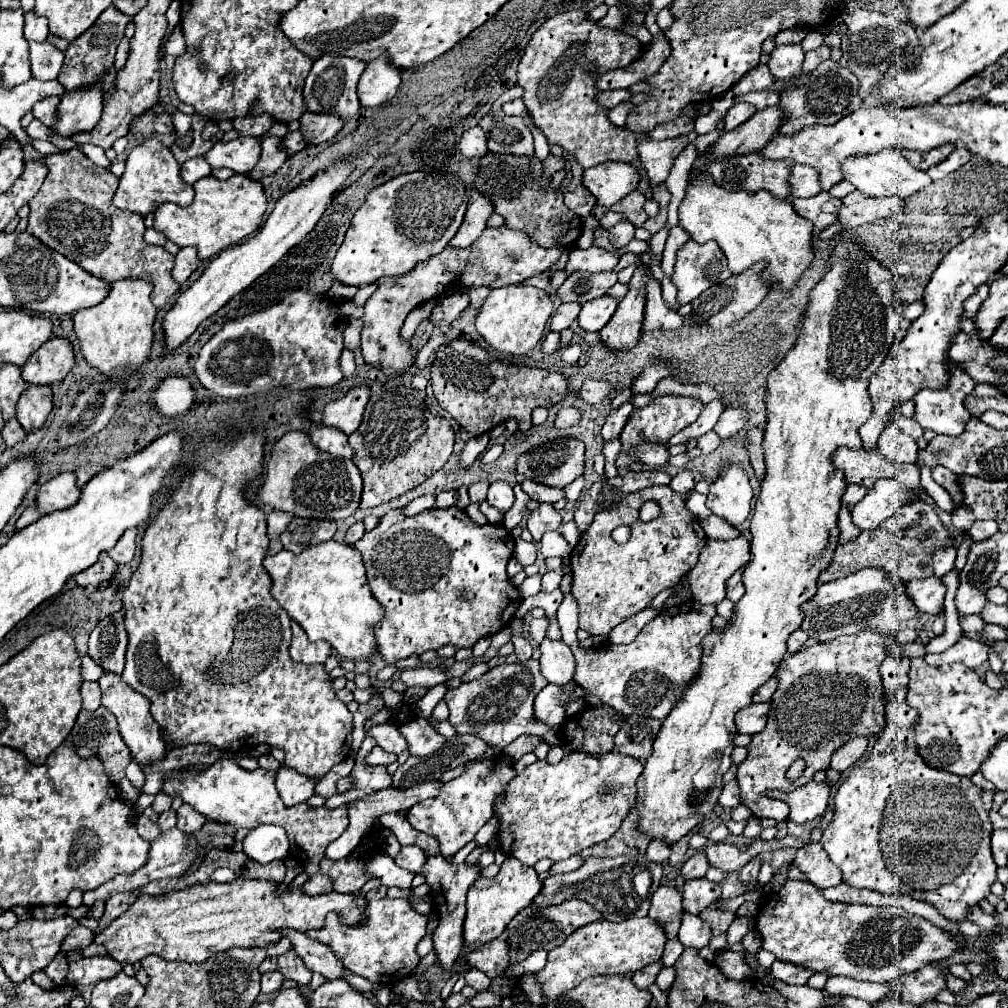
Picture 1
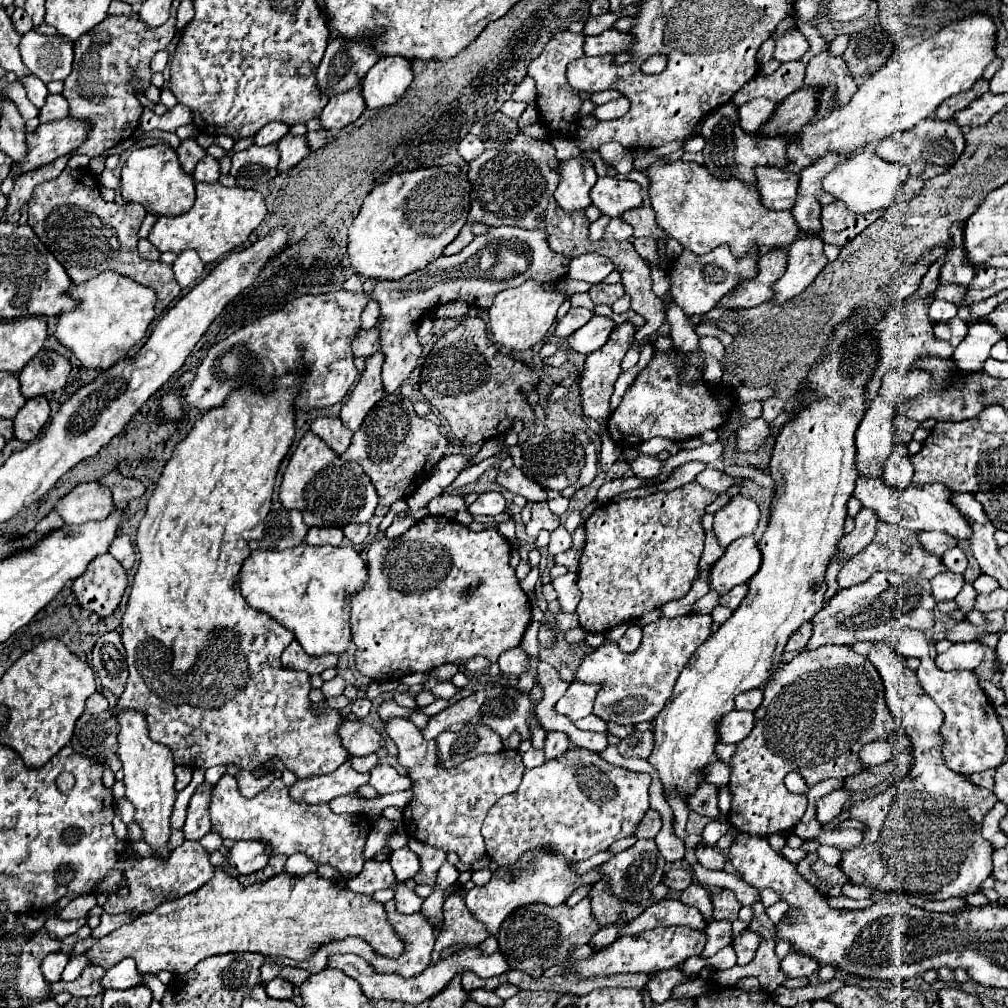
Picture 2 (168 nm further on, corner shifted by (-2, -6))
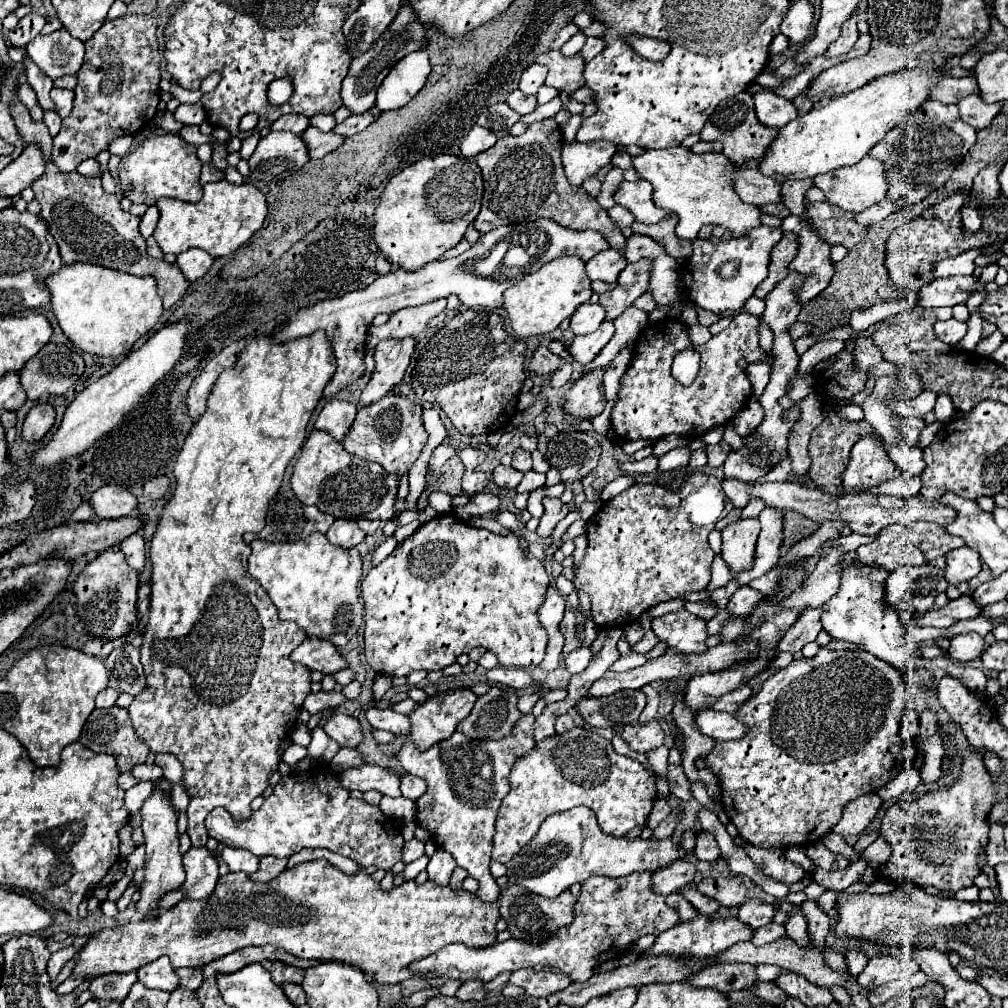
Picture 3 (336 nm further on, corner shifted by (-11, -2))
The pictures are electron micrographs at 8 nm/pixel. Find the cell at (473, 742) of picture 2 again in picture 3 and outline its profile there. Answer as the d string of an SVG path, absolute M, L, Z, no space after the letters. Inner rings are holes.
M492 686L488 694L480 696L470 716L462 720L456 730L476 740L496 740L512 734L512 726L522 718L516 708L516 692L508 686Z

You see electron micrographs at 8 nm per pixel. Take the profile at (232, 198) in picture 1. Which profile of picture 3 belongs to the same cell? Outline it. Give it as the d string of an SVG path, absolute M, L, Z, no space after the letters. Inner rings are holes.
M226 180L204 184L204 196L196 204L160 198L156 206L160 210L160 222L154 230L154 238L162 252L180 254L188 248L202 248L214 258L228 256L246 244L250 236L262 228L268 214L266 198L254 184L234 186Z

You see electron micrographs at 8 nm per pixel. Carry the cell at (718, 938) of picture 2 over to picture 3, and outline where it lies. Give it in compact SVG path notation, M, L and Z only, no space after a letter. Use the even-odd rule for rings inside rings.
M758 900L744 902L740 906L740 912L738 912L740 922L752 926L752 930L756 930L756 928L766 926L768 922L772 922L772 916L774 916L774 908L770 904L758 902Z

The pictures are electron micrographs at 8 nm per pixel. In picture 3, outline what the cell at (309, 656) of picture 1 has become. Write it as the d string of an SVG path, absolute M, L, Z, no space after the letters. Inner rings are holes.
M306 638L292 654L292 662L298 662L310 670L320 670L324 674L332 674L336 670L346 668L346 660L340 656L338 648L332 642L324 642L318 638Z

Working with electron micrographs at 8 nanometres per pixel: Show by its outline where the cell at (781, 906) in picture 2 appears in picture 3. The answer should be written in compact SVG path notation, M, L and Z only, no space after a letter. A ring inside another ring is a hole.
M826 891L818 899L819 907L822 911L828 912L834 908L837 898L837 893L835 891Z

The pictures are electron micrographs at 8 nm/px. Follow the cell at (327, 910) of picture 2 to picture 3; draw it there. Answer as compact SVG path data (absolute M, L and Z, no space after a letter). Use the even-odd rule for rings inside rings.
M314 860L286 868L276 880L266 884L252 882L244 872L230 872L226 876L220 876L216 890L208 898L182 900L174 908L160 912L156 918L102 930L94 934L78 954L74 974L94 978L108 972L132 972L160 956L168 956L174 968L200 968L246 946L276 944L276 948L282 948L296 958L348 962L364 970L374 982L398 984L412 976L412 972L408 970L410 962L426 958L446 944L462 942L474 948L494 944L496 920L496 902L482 902L480 898L476 898L476 894L466 890L450 890L450 886L440 888L432 882L418 886L414 880L410 880L394 886L390 892L384 892L380 884L374 882L366 872L348 876L328 860Z

